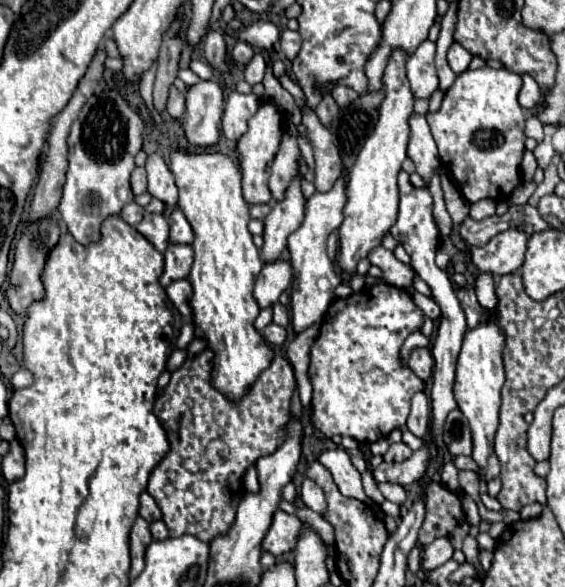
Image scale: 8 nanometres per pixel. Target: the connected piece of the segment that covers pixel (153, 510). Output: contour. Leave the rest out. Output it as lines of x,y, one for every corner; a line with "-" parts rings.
149,492
141,494
141,506
139,506
139,514
147,520
147,522
155,522
161,520
161,510
157,506
157,502
153,500
153,496

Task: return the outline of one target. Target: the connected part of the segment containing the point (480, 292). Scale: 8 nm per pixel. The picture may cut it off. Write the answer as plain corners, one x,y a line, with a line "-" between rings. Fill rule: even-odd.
479,274
477,286
475,286
475,294
477,294
477,300
481,302
481,306
485,306
489,310
495,310
497,296
495,296
495,284
493,284
493,276
491,274

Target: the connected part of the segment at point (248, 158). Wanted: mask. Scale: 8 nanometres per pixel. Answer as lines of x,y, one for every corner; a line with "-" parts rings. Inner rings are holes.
265,100
259,110
249,120
249,130
241,136
237,142
237,150
241,154
241,172
243,172
243,196
247,204
269,204
271,192
269,192
269,166
279,150
281,136
283,136
283,112
269,100

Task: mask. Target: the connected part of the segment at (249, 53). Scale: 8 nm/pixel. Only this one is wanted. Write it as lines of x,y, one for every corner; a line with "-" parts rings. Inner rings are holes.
237,42
235,48
231,50
231,58
233,58
233,62
247,64
253,58
253,48
247,42

